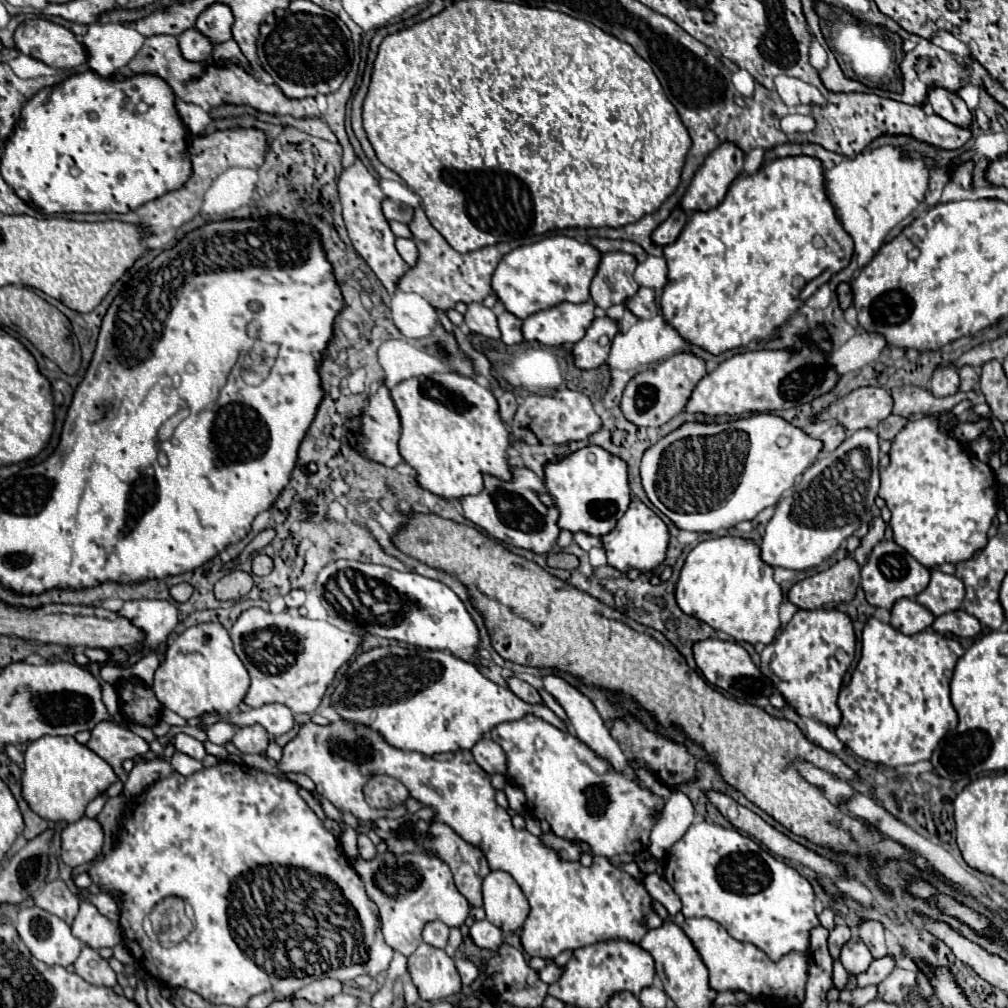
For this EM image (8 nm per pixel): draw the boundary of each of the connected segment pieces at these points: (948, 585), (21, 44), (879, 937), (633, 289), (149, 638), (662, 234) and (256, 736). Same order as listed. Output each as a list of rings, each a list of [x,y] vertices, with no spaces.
[[[934,570],[928,588],[916,596],[916,600],[928,608],[934,616],[942,616],[962,608],[964,584],[960,578]]]
[[[26,20],[14,32],[16,48],[58,70],[72,70],[86,64],[82,42],[64,26],[50,20]]]
[[[868,920],[868,922],[860,924],[858,936],[860,936],[862,942],[868,946],[868,950],[872,952],[874,958],[884,958],[884,956],[888,954],[886,942],[884,942],[884,928],[882,928],[880,922]]]
[[[608,252],[602,256],[598,272],[592,280],[590,294],[600,308],[622,304],[638,292],[634,270],[638,260],[626,252]]]
[[[128,600],[118,616],[128,618],[144,632],[144,648],[156,650],[162,646],[178,624],[178,608],[168,600]]]
[[[678,206],[678,208],[670,214],[670,218],[668,218],[666,222],[662,222],[662,226],[658,226],[658,228],[654,230],[652,242],[654,242],[656,246],[668,246],[668,244],[676,242],[676,238],[678,238],[678,234],[682,232],[684,224],[686,224],[686,214],[684,214],[682,208]]]
[[[258,724],[244,726],[238,728],[238,734],[234,734],[232,742],[242,754],[262,754],[270,744],[270,734],[264,726]]]

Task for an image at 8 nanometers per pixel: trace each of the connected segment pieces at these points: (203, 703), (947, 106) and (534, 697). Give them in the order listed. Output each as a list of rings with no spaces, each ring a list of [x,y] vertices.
[[[204,622],[196,624],[184,630],[180,638],[166,648],[166,660],[158,666],[154,674],[154,694],[162,702],[164,708],[180,714],[182,718],[200,718],[202,714],[230,714],[238,708],[238,704],[244,700],[248,688],[250,688],[250,676],[236,652],[232,650],[232,640],[228,636],[228,630],[218,622]]]
[[[934,88],[928,94],[928,102],[932,104],[934,112],[940,118],[944,118],[944,120],[948,120],[948,122],[952,122],[960,128],[966,128],[966,130],[972,128],[974,116],[972,116],[972,112],[968,110],[968,106],[962,102],[962,98],[958,94],[954,94],[950,90]]]
[[[510,678],[510,680],[508,680],[508,688],[510,688],[520,700],[524,700],[524,702],[528,702],[528,704],[542,704],[542,698],[540,698],[540,694],[536,692],[536,688],[532,688],[530,684],[526,684],[526,682],[518,680],[518,678]]]

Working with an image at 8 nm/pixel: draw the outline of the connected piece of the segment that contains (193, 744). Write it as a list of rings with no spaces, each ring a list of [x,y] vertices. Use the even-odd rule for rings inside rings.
[[[182,732],[174,734],[174,736],[172,736],[172,744],[174,744],[174,748],[176,748],[178,752],[188,754],[188,756],[192,756],[192,758],[196,758],[196,760],[204,760],[204,756],[206,756],[204,744],[198,742],[196,738],[188,736],[188,734],[182,734]]]

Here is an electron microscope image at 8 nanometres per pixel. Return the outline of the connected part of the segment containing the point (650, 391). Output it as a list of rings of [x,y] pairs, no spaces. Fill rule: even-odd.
[[[674,354],[672,358],[658,362],[654,366],[650,366],[648,370],[636,374],[622,396],[620,408],[624,412],[624,418],[636,426],[644,426],[644,428],[660,428],[662,424],[666,424],[670,418],[674,418],[676,414],[680,414],[694,390],[694,386],[706,376],[704,370],[704,360],[696,358],[694,354]]]

